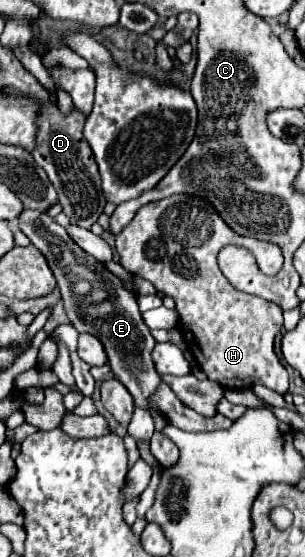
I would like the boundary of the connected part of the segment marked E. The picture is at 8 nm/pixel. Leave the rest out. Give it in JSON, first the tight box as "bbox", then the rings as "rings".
{"bbox":[18,209,162,413],"rings":[[[24,209],[22,217],[18,217],[18,227],[20,231],[32,241],[36,249],[42,251],[42,255],[48,259],[50,269],[54,271],[54,277],[60,285],[62,301],[66,315],[74,329],[78,333],[90,333],[96,335],[106,353],[108,353],[108,363],[112,367],[112,373],[116,379],[120,379],[130,395],[134,397],[136,405],[146,405],[146,409],[152,413],[148,405],[150,393],[162,383],[160,375],[154,369],[154,363],[150,361],[150,349],[154,349],[156,341],[150,335],[150,329],[142,321],[142,313],[138,309],[136,297],[130,295],[120,279],[112,275],[100,261],[84,253],[66,233],[64,227],[52,221],[46,213],[34,211],[34,209]]]}

